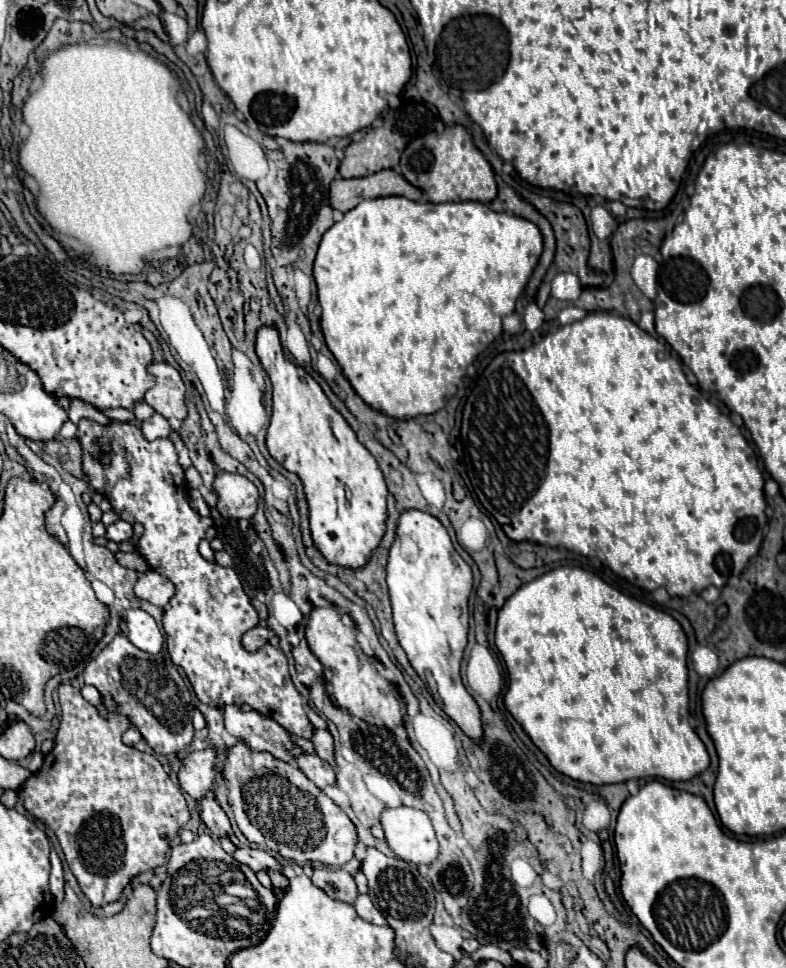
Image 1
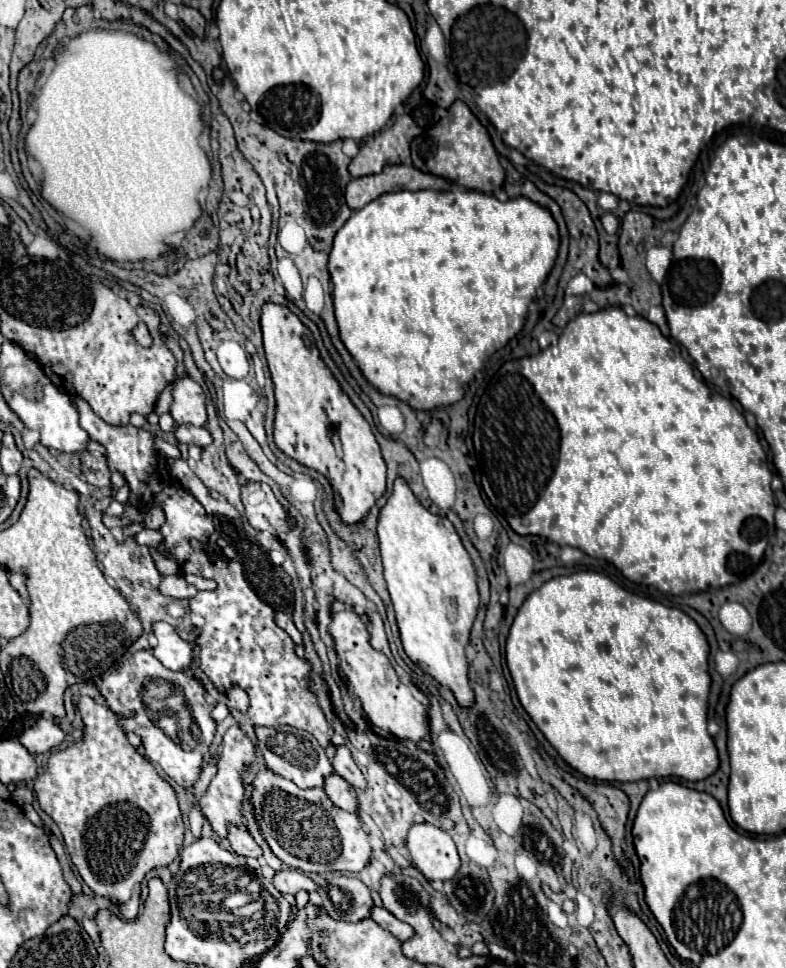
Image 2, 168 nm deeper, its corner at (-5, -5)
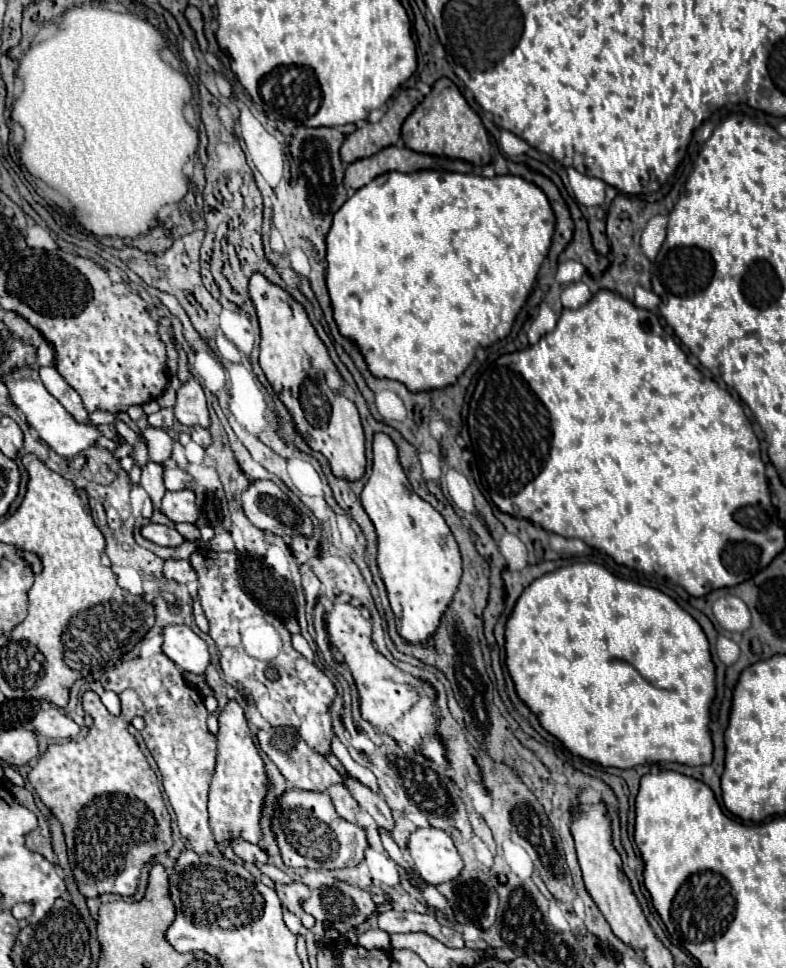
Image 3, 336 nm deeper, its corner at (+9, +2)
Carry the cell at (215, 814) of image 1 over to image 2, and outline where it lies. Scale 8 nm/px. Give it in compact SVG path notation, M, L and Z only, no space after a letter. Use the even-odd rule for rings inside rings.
M232 827L230 833L228 833L228 841L232 845L232 849L238 853L238 855L244 855L244 857L256 857L260 859L262 857L262 849L260 845L252 839L252 835L240 827Z

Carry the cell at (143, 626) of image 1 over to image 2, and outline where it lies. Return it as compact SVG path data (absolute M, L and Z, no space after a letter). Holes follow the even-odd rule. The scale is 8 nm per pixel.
M154 623L154 635L158 639L158 647L152 649L152 653L172 671L184 671L190 673L190 665L194 661L194 647L184 641L176 629L168 623Z

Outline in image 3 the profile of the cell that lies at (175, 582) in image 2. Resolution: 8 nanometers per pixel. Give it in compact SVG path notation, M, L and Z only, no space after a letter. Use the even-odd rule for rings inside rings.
M166 560L164 562L164 578L174 580L178 584L190 584L196 580L196 572L186 560Z

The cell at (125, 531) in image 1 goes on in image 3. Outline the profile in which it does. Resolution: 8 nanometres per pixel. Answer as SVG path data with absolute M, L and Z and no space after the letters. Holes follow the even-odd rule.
M152 522L142 526L142 536L152 540L158 546L180 546L184 542L184 538L174 528L166 528L166 526L152 524Z

